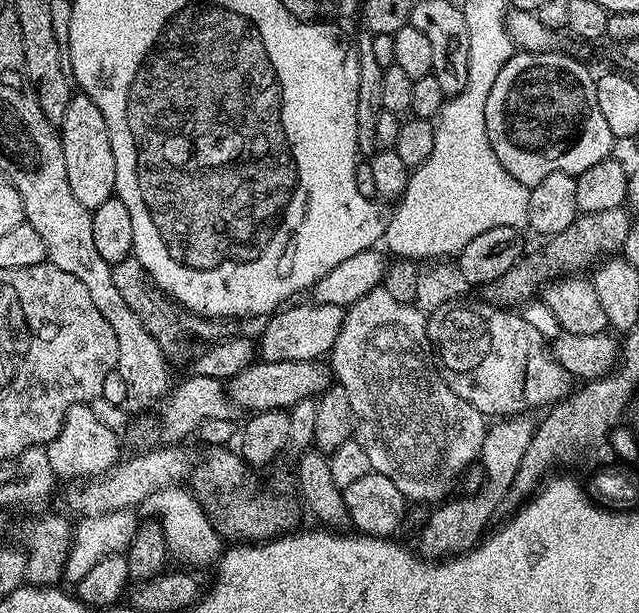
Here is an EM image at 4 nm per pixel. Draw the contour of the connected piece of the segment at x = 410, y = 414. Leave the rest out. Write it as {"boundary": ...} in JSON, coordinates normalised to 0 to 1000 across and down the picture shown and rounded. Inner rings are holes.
{"boundary":[[[590,468],[543,499],[529,553],[516,577],[524,620],[541,631],[548,664],[557,679],[554,715],[573,736],[581,770],[613,781],[645,821],[689,821],[703,809],[714,777],[750,747],[761,705],[761,682],[729,651],[710,644],[685,600],[670,553],[670,519],[649,496],[623,494],[610,475]]]}

